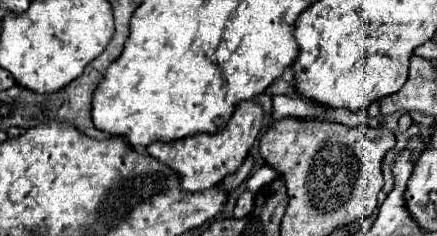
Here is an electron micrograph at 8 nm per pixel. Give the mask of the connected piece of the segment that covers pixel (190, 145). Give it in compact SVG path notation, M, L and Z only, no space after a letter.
M244 101L236 107L228 125L216 135L194 135L188 139L178 139L176 143L152 143L146 153L160 163L168 165L176 175L180 175L182 191L204 191L218 185L226 175L232 175L240 169L244 159L248 157L254 141L262 129L264 111L260 105L252 101Z

